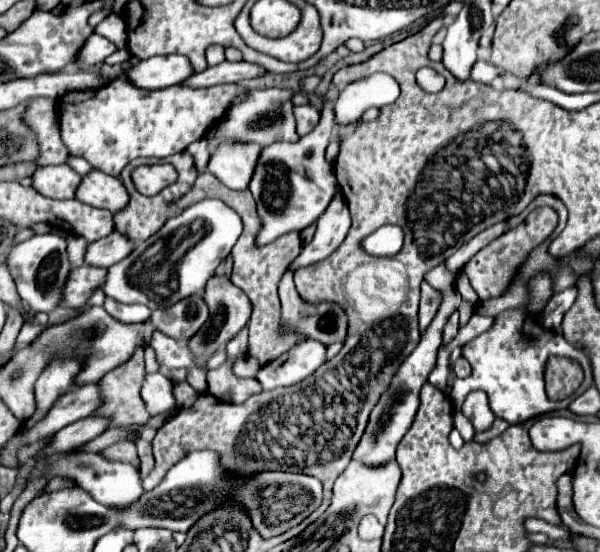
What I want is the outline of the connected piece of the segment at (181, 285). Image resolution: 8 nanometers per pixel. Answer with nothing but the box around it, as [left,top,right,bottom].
[104,199,242,309]

